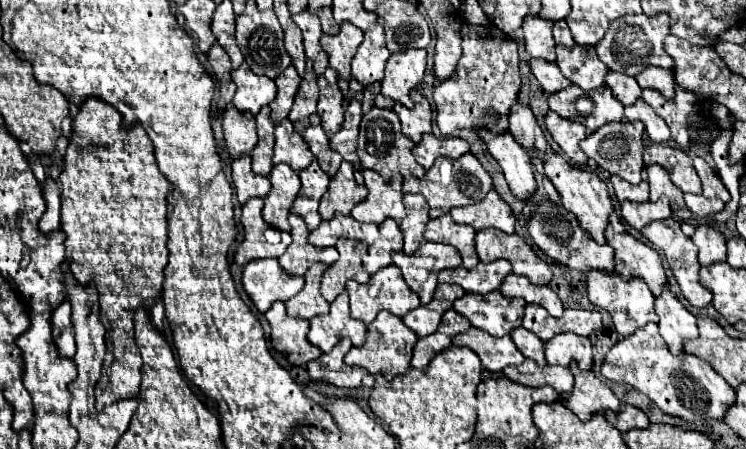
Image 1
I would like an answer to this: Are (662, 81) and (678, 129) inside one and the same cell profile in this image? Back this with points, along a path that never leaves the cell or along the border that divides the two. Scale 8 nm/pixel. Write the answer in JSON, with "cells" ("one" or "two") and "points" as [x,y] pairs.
{"cells":"two","points":[[642,90],[656,89],[658,92],[662,93],[662,96],[665,96],[667,99],[673,100],[673,97],[675,96],[674,86],[676,82]]}

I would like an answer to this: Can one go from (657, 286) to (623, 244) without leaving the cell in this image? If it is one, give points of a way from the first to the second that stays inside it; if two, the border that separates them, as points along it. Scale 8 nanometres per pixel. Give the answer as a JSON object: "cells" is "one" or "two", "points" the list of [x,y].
{"cells":"one","points":[[649,259]]}

